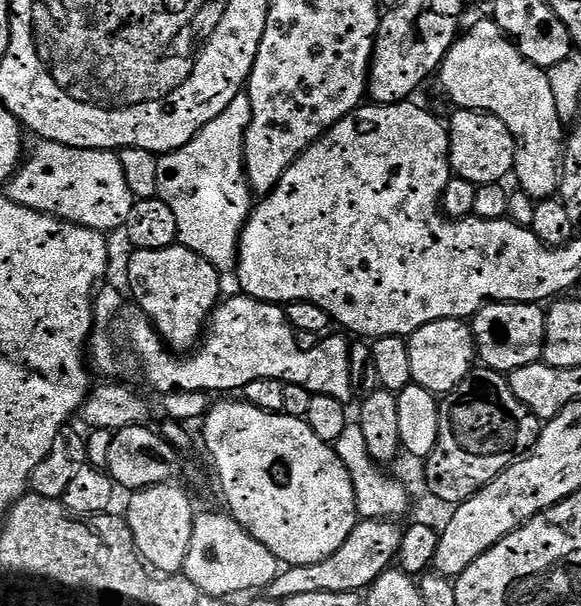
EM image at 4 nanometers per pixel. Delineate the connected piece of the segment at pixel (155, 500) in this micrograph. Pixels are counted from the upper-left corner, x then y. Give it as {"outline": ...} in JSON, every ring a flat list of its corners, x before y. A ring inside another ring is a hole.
{"outline":[[169,480,157,486,148,486,144,490,135,491,128,502,128,527,134,532,134,544,140,557,153,571,161,575,179,574,186,564,186,552,190,552,190,536,194,532,196,523,197,507,192,507,192,498,180,486,175,486,175,481]]}

